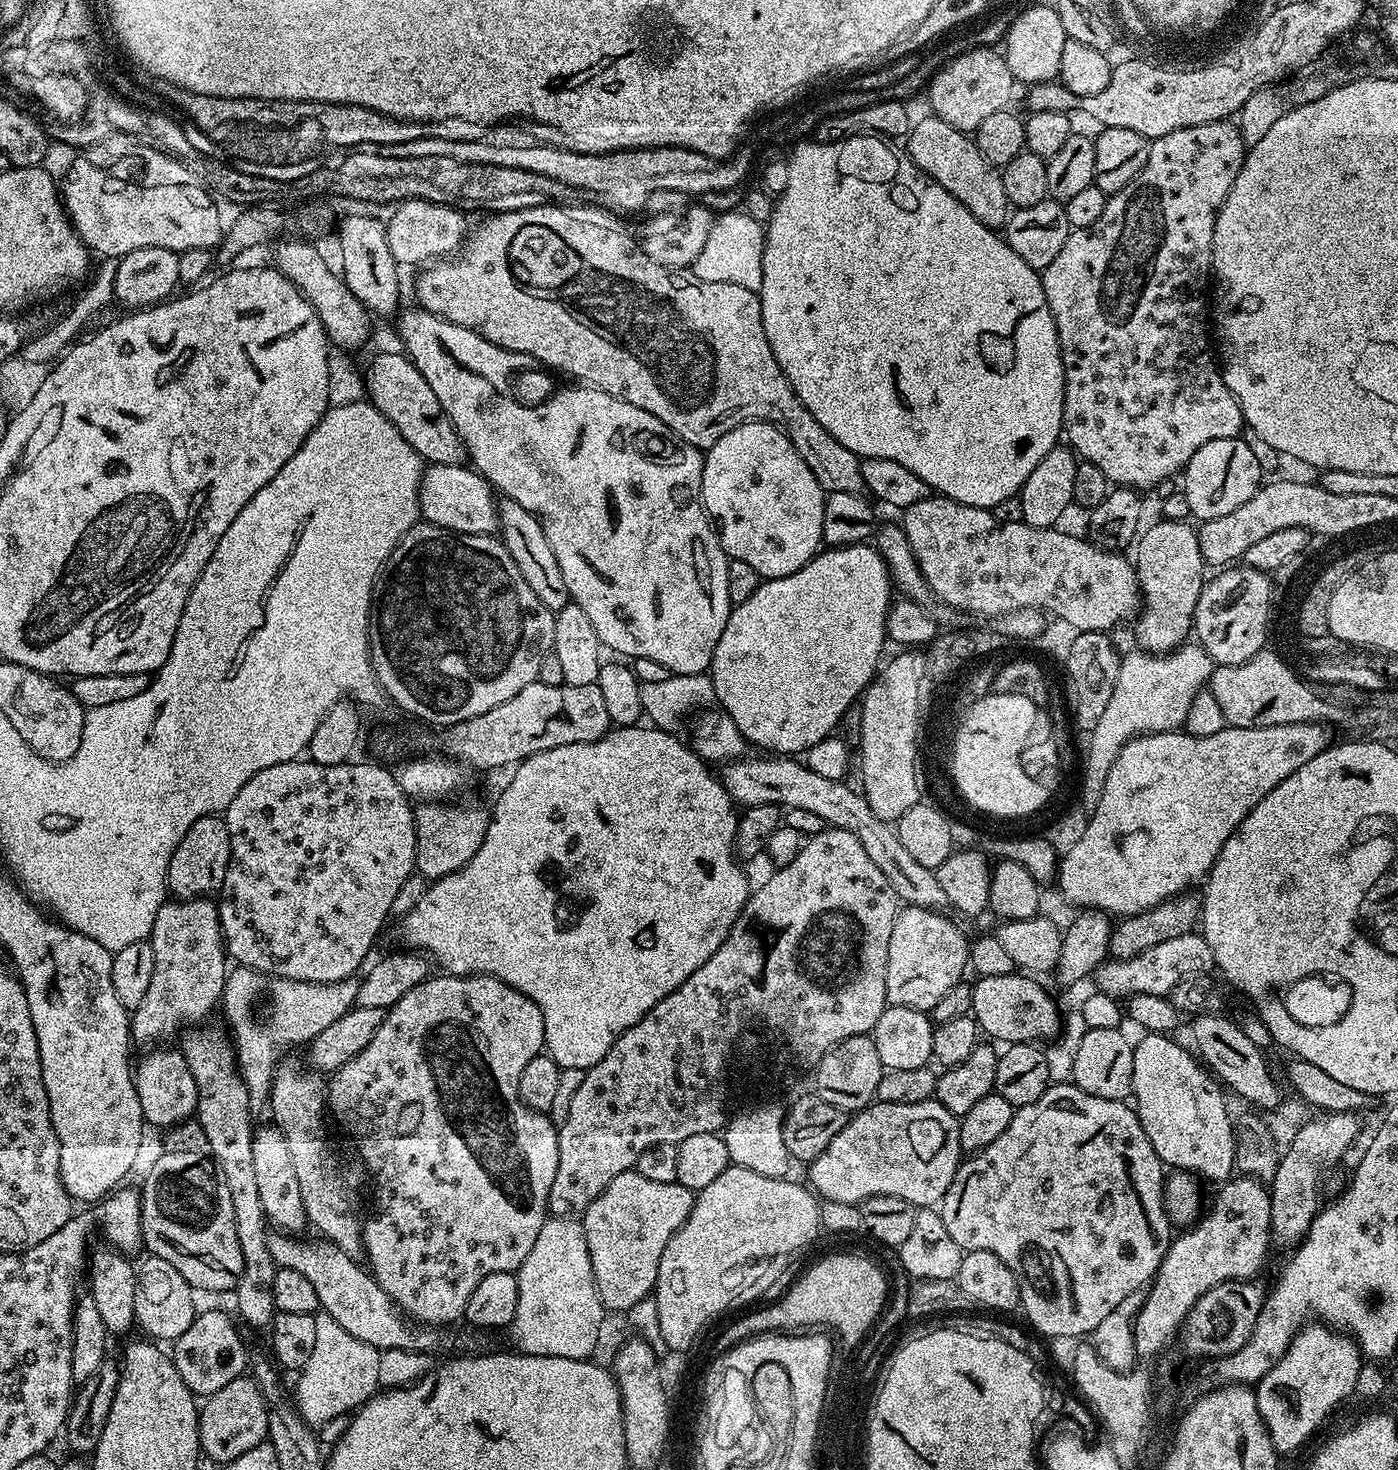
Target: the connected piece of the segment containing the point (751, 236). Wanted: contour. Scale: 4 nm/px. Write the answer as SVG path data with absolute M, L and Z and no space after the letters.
M743 210L719 213L712 221L710 238L706 238L702 254L698 254L698 258L692 263L691 275L700 282L730 282L759 293L762 286L765 231L765 225L754 222L754 218L750 218Z

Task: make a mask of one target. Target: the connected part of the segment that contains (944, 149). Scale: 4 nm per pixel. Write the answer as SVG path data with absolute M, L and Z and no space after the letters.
M935 114L925 120L917 119L906 137L909 158L942 190L954 194L978 222L993 230L1003 229L1010 215L1006 190L1002 190L1001 169L991 164L978 150L975 139L967 132L959 132L950 122Z

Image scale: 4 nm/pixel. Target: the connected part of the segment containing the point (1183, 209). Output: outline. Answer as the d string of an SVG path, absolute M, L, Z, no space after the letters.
M1215 120L1202 126L1190 126L1182 130L1174 130L1165 136L1159 136L1148 146L1146 166L1122 190L1109 196L1106 210L1102 210L1102 218L1094 222L1092 228L1074 228L1069 231L1066 246L1058 250L1054 262L1042 269L1044 293L1050 306L1050 314L1054 318L1054 326L1060 343L1062 366L1064 367L1064 431L1068 436L1067 443L1081 461L1093 463L1102 470L1109 485L1137 490L1152 490L1163 479L1170 479L1183 473L1190 458L1206 446L1206 442L1214 442L1222 438L1237 438L1245 427L1244 415L1224 381L1223 371L1214 359L1214 352L1208 349L1210 344L1210 296L1204 291L1210 288L1212 272L1212 239L1216 214L1226 202L1226 194L1230 194L1230 186L1234 186L1234 178L1238 178L1238 170L1242 170L1242 162L1246 155L1244 140L1240 129L1235 123Z

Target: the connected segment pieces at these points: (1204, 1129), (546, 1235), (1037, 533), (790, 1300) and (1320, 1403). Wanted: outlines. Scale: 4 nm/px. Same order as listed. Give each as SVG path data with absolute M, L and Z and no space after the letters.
M1144 1034L1141 1040L1135 1041L1132 1053L1134 1054L1134 1078L1132 1079L1132 1096L1134 1097L1134 1107L1136 1116L1140 1119L1142 1130L1146 1130L1146 1138L1150 1138L1150 1142L1154 1146L1154 1150L1158 1154L1161 1164L1172 1170L1181 1172L1190 1172L1197 1177L1203 1178L1205 1181L1216 1180L1215 1182L1224 1182L1233 1175L1236 1167L1236 1142L1238 1139L1237 1129L1234 1127L1234 1116L1228 1113L1228 1104L1224 1101L1226 1097L1225 1089L1219 1080L1208 1071L1207 1067L1191 1051L1187 1052L1180 1044L1172 1041L1173 1037L1168 1034Z
M552 1216L545 1220L542 1230L538 1230L534 1247L530 1249L530 1254L526 1254L526 1262L522 1262L515 1277L518 1282L518 1310L514 1310L510 1333L512 1332L512 1340L517 1345L513 1345L526 1356L589 1359L600 1340L600 1327L604 1324L606 1309L594 1282L583 1223L566 1216Z
M929 494L922 502L903 509L901 528L910 542L911 552L922 570L929 591L944 603L972 616L999 618L1023 608L1039 608L1055 619L1065 619L1078 632L1106 632L1119 624L1135 621L1142 607L1140 586L1131 559L1120 552L1108 552L1083 535L1059 532L1059 527L1035 528L1024 523L1002 522L995 511L966 506L948 496Z
M836 1252L812 1264L788 1289L781 1300L736 1320L716 1344L719 1351L731 1352L737 1344L761 1334L776 1334L781 1330L808 1330L811 1324L833 1328L848 1344L859 1345L873 1330L890 1299L890 1280L878 1265L852 1252Z
M1309 1322L1297 1332L1283 1358L1254 1385L1258 1412L1262 1414L1262 1422L1274 1442L1277 1453L1298 1451L1323 1426L1324 1419L1351 1392L1357 1391L1356 1383L1361 1367L1362 1353L1351 1335L1333 1330L1320 1322Z

